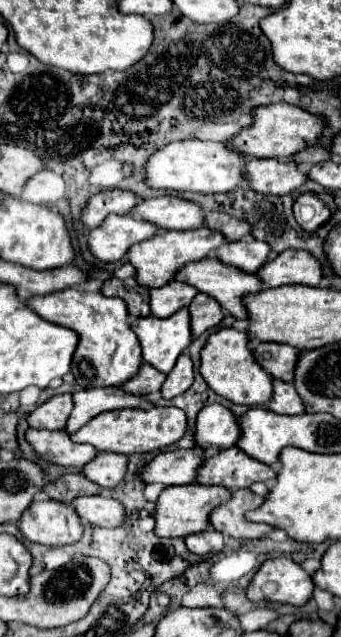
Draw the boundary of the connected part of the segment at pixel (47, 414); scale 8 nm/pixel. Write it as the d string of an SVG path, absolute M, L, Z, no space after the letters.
M58 394L52 396L48 402L38 406L30 412L28 424L32 428L46 428L46 430L60 430L68 422L68 414L72 412L72 396L70 394Z

